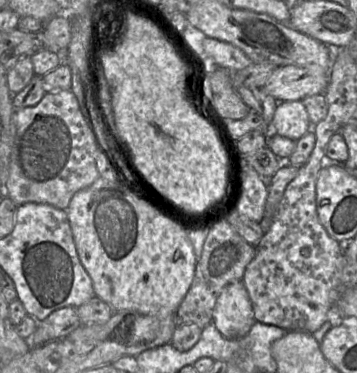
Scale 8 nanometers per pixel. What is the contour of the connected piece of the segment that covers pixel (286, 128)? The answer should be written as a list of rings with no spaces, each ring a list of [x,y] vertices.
[[[302,101],[279,102],[271,122],[271,131],[298,141],[312,130],[308,113]]]

